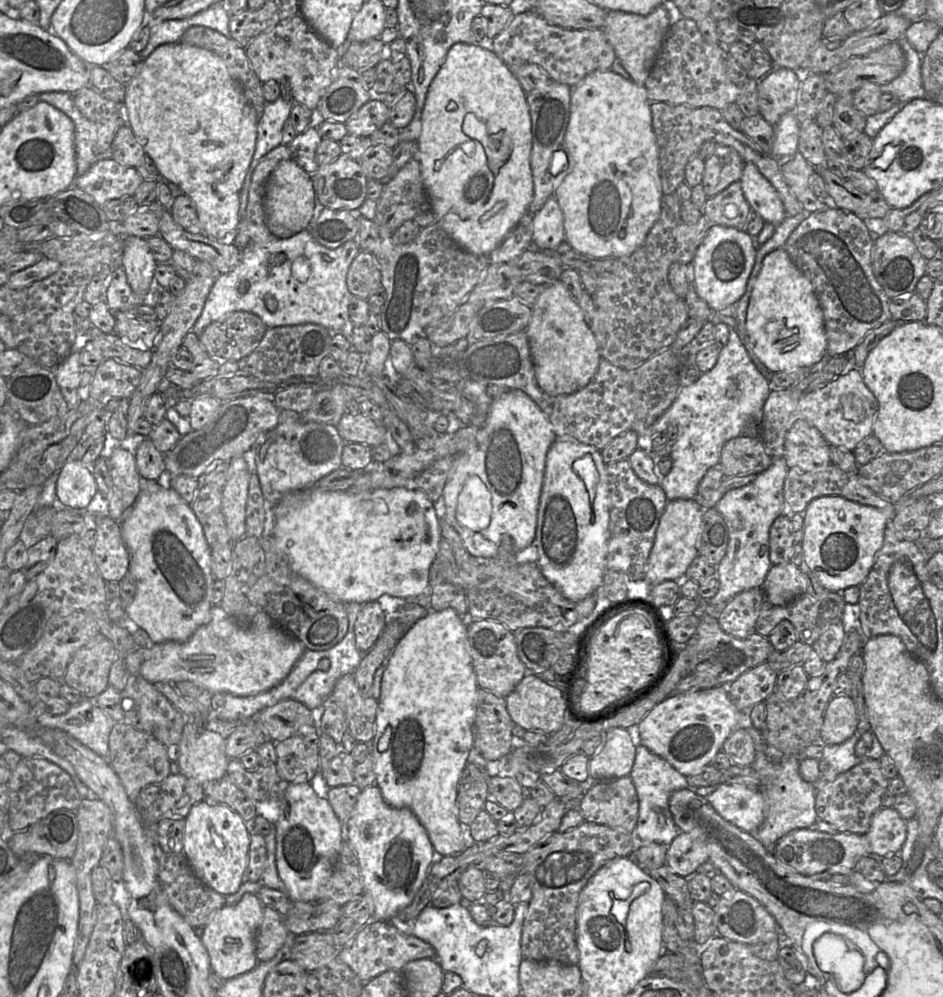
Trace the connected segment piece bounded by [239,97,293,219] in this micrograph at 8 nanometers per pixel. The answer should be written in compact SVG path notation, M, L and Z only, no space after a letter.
M279 97L274 102L266 103L263 113L259 116L255 151L240 192L240 219L248 204L254 170L268 152L282 144L282 129L285 121L290 117L292 104Z

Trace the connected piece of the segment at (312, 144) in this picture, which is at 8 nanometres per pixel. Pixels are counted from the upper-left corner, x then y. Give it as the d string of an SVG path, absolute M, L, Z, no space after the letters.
M310 125L303 133L297 134L289 144L292 159L310 175L319 168L316 150L321 140L317 128Z

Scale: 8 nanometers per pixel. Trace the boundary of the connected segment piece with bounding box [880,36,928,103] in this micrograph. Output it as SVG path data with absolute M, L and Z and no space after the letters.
M905 36L897 41L905 55L905 68L893 81L880 85L882 93L890 93L899 103L907 103L913 99L927 99L922 80L922 56L909 43Z

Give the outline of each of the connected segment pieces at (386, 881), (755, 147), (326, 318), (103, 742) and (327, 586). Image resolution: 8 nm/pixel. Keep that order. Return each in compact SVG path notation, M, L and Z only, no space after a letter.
M372 785L359 793L344 839L355 851L364 891L372 897L372 919L398 923L398 914L412 903L435 861L426 829L410 809L390 806L379 787Z
M669 102L651 103L652 126L656 135L659 153L659 169L663 194L674 194L677 187L685 181L685 167L689 159L697 155L702 144L715 141L717 144L735 148L745 162L769 161L766 153L755 141L742 131L736 130L726 121L722 111L710 106L691 107L674 105Z
M308 229L287 239L250 245L240 253L240 261L233 270L218 275L191 331L199 337L211 323L225 318L232 312L247 311L260 317L268 329L317 324L334 333L342 333L350 341L354 325L349 318L349 305L354 296L347 288L347 274L352 261L360 251L356 240L348 241L336 249L326 248L313 238Z
M83 697L77 704L70 705L62 715L37 712L36 720L40 726L66 732L108 761L109 737L114 722L94 700Z
M397 487L366 492L291 491L273 507L273 538L290 567L331 598L365 604L382 595L418 598L428 594L430 567L441 536L434 502L421 490Z

